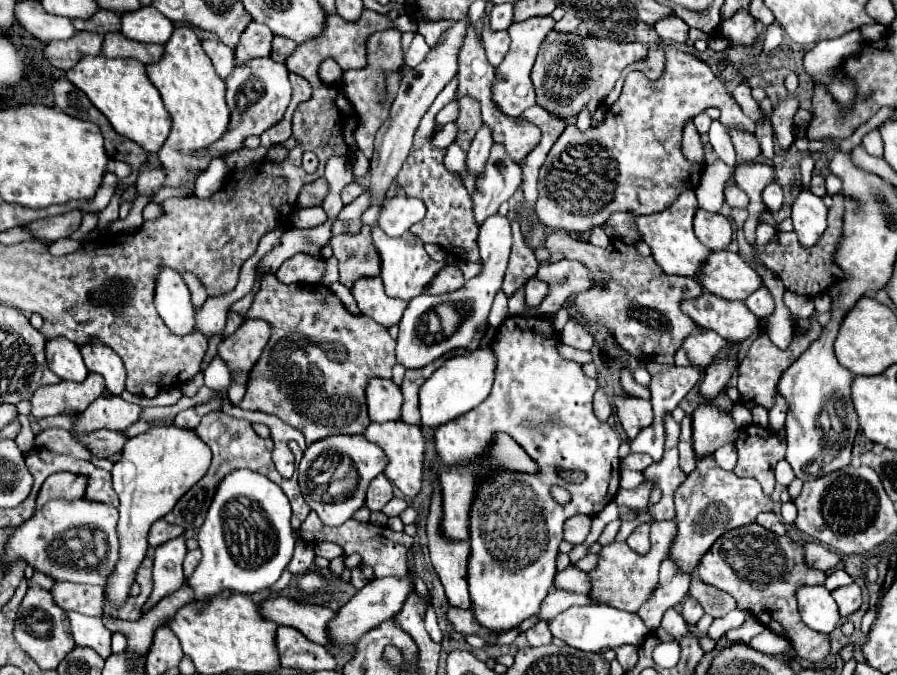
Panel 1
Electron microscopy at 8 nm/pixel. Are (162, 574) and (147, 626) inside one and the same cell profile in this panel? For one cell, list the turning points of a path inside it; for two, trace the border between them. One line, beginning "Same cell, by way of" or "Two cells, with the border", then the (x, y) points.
Two cells, with the border (143, 614), (147, 613), (161, 598), (178, 590), (187, 581)

